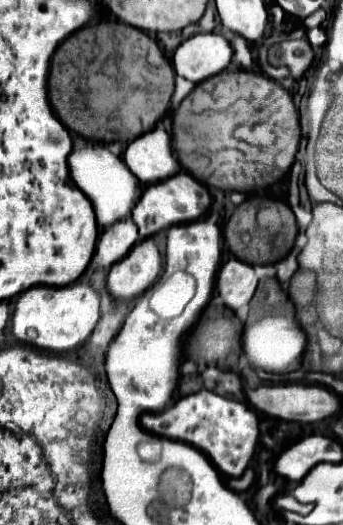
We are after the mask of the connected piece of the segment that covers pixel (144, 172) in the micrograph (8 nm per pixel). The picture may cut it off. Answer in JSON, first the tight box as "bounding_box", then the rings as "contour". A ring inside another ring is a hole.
{"bounding_box":[123,127,179,185],"contour":[[[155,127],[131,141],[123,153],[123,159],[143,185],[169,179],[179,171],[171,137],[163,127]]]}

